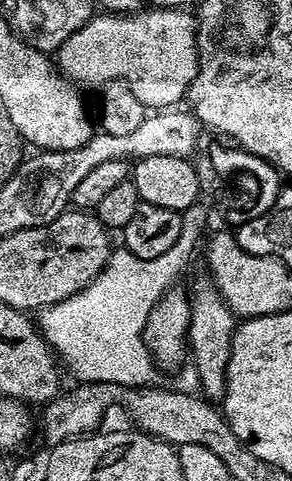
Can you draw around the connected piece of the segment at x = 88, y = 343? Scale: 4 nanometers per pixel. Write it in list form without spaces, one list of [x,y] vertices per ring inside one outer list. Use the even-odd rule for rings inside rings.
[[[197,202],[187,208],[182,214],[182,234],[178,234],[178,242],[174,242],[166,254],[161,254],[158,258],[138,258],[131,256],[127,250],[113,251],[103,270],[85,288],[78,290],[78,294],[70,294],[70,298],[62,298],[62,302],[41,308],[38,312],[38,331],[63,363],[65,360],[72,368],[92,368],[91,379],[97,384],[147,388],[157,383],[158,365],[144,343],[144,327],[150,318],[150,310],[154,310],[165,292],[175,285],[172,283],[179,278],[180,271],[187,266],[188,259],[196,248],[196,239],[205,235],[207,207],[209,208],[207,203]]]

